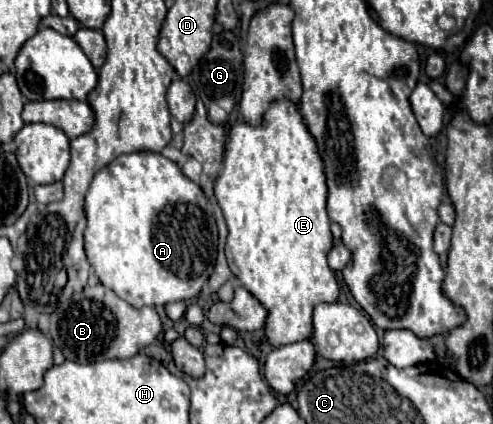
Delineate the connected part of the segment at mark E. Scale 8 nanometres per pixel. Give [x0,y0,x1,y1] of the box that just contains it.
[215,100,339,346]

